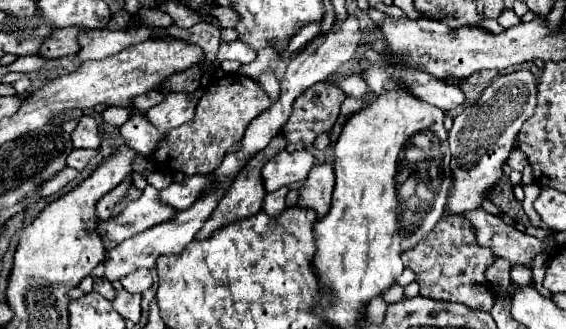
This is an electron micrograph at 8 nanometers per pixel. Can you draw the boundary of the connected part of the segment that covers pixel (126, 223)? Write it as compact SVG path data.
M147 184L141 198L129 202L121 214L111 216L109 220L99 220L97 234L103 242L119 242L127 240L153 224L163 220L171 220L175 210L167 204L161 204L157 198L157 188Z

